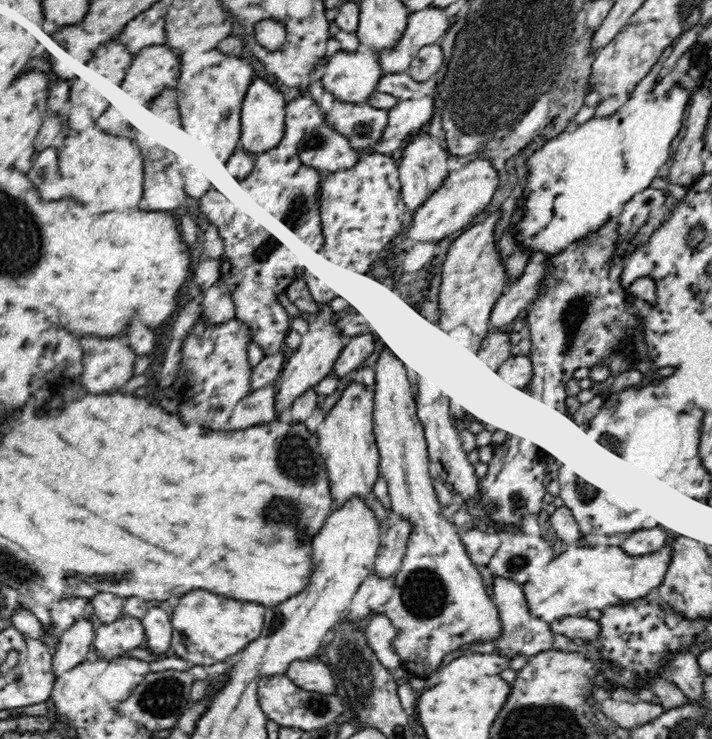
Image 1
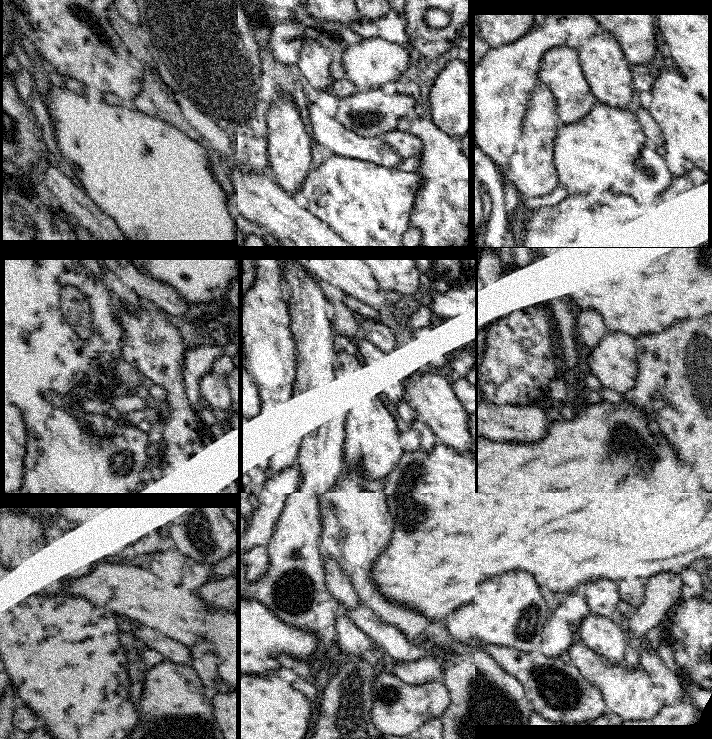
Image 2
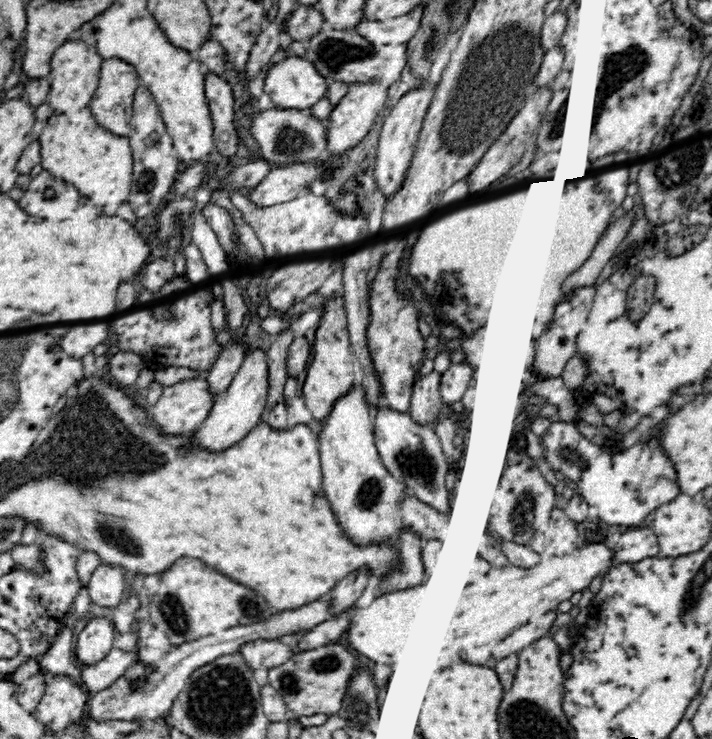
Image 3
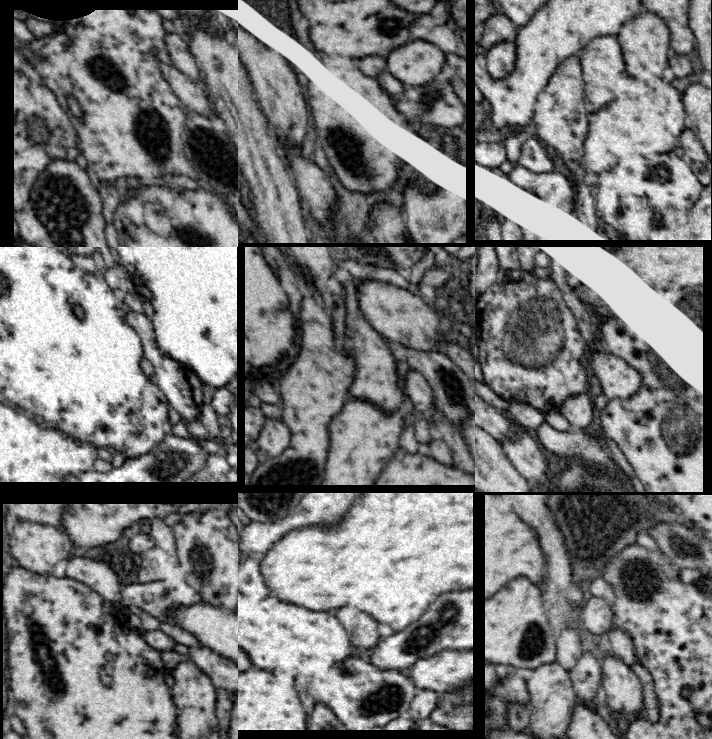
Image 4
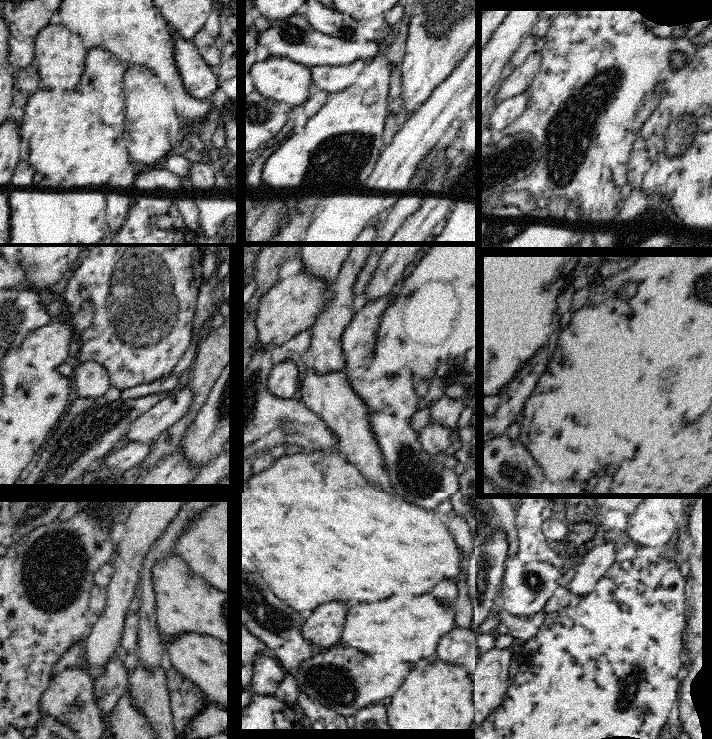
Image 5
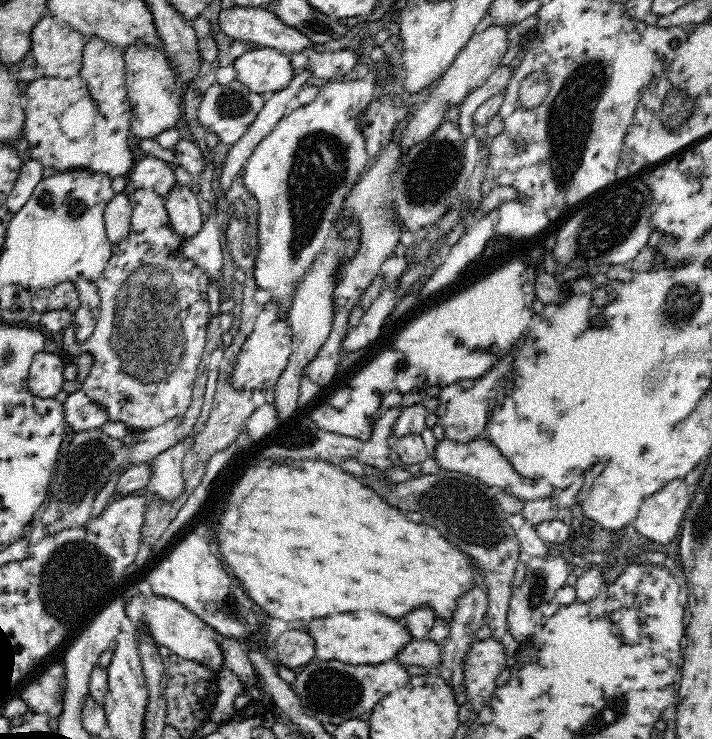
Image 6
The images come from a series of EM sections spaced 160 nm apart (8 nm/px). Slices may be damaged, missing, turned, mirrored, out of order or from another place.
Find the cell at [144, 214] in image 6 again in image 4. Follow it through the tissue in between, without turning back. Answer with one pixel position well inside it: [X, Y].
[555, 194]

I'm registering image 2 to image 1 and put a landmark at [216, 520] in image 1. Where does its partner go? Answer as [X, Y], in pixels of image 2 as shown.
[490, 501]

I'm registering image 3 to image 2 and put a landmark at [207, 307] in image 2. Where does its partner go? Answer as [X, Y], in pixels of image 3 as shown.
[472, 288]

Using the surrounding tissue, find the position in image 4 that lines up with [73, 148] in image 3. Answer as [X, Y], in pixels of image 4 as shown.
[640, 125]

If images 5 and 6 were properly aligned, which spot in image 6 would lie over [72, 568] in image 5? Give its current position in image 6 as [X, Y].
[96, 581]

